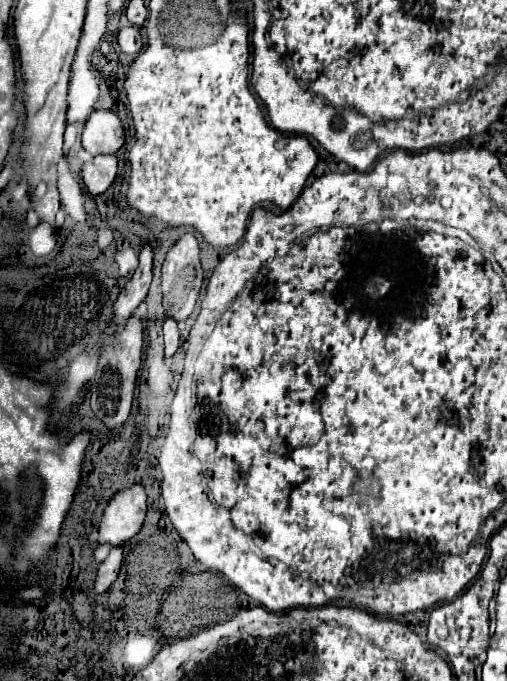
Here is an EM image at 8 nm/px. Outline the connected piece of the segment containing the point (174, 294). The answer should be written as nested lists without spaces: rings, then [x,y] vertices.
[[[186,232],[166,252],[166,260],[162,264],[162,290],[164,290],[166,314],[176,318],[178,322],[184,322],[190,316],[190,312],[194,310],[202,280],[204,280],[204,270],[202,270],[202,264],[200,264],[200,244],[198,244],[194,232]]]

